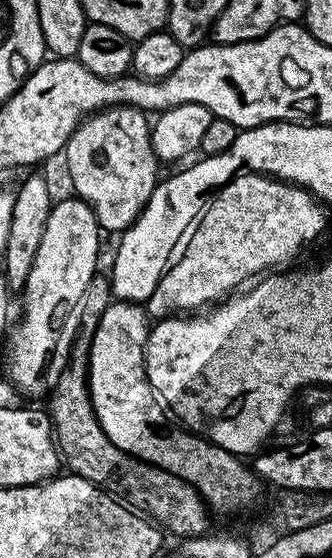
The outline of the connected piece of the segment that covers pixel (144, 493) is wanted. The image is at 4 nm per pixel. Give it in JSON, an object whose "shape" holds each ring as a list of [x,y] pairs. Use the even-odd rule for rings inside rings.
{"shape":[[[97,273],[90,281],[90,285],[86,285],[86,293],[79,306],[80,326],[75,334],[68,338],[62,349],[62,357],[58,360],[58,377],[46,396],[46,402],[48,402],[46,410],[48,418],[52,420],[56,445],[60,448],[63,462],[71,474],[80,475],[86,481],[94,484],[95,487],[100,487],[113,499],[123,503],[128,510],[144,516],[145,519],[155,523],[167,534],[169,531],[170,534],[177,535],[177,540],[180,541],[207,536],[210,531],[208,530],[210,508],[198,493],[198,489],[194,489],[194,485],[190,485],[182,477],[178,477],[161,467],[156,467],[153,463],[142,461],[137,455],[131,455],[118,449],[118,445],[114,445],[114,441],[110,441],[110,437],[106,437],[106,433],[94,413],[94,405],[88,392],[88,354],[90,353],[92,338],[98,329],[98,321],[102,317],[102,313],[106,313],[106,309],[109,303],[113,302],[113,299],[109,276],[104,273]]]}

